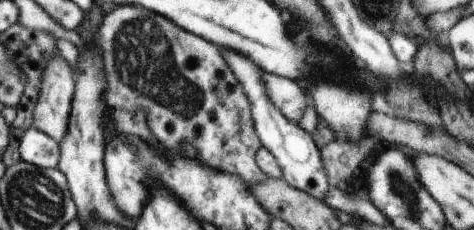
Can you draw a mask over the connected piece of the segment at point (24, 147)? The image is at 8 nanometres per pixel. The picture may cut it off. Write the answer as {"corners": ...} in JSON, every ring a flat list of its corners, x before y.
{"corners":[[29,127,19,139,18,153,26,163,53,169,59,167,60,145,40,129]]}

